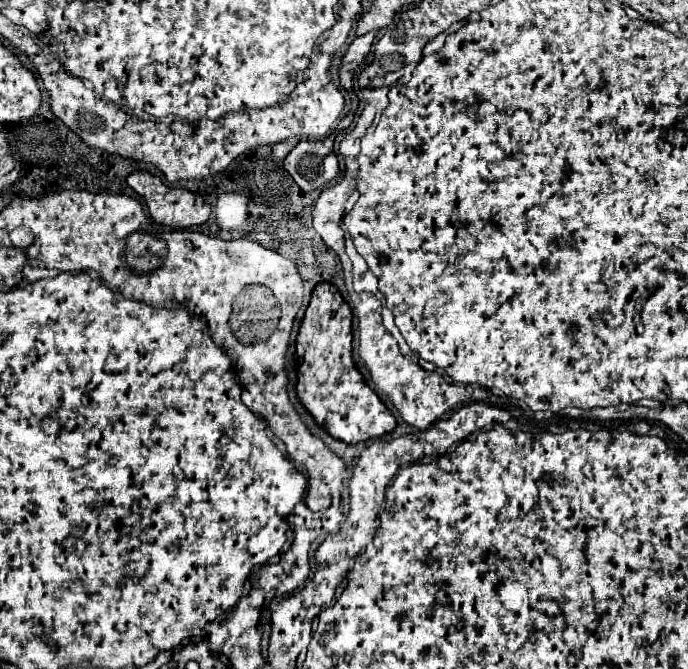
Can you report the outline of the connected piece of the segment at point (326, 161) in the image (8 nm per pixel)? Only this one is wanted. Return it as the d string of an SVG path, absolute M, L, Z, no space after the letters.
M334 136L322 142L302 142L302 148L294 148L286 160L286 172L296 180L304 192L312 192L328 186L338 174L338 158L332 152Z

